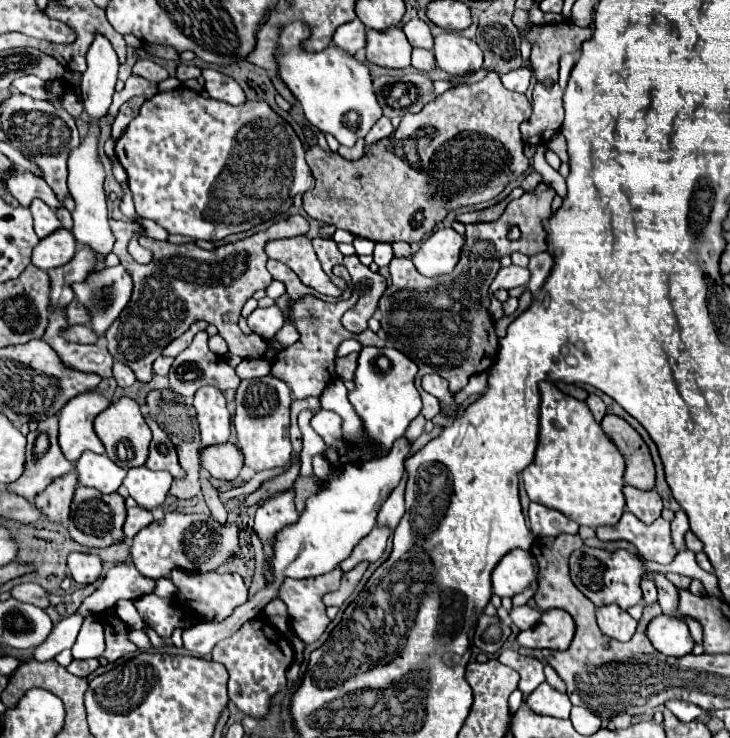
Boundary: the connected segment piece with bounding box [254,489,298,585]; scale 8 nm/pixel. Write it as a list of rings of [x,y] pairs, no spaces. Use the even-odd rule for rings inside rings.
[[[292,489],[268,499],[266,503],[262,503],[256,511],[256,521],[254,521],[254,533],[256,537],[262,541],[264,547],[264,557],[266,557],[266,565],[264,565],[264,577],[266,583],[270,585],[274,581],[274,573],[272,573],[272,549],[274,549],[274,539],[276,535],[286,527],[286,525],[294,525],[298,521],[298,511],[294,507],[294,493]]]

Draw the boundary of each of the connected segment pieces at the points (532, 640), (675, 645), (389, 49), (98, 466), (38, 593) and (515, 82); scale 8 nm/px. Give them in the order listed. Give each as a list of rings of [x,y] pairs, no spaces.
[[[552,609],[542,613],[542,619],[532,629],[520,631],[516,641],[526,649],[568,649],[576,631],[576,623],[570,613],[562,609]]]
[[[658,615],[648,623],[646,635],[650,643],[664,655],[682,657],[684,653],[690,653],[694,647],[694,639],[690,635],[688,625],[680,621],[678,617]]]
[[[398,27],[388,31],[368,31],[366,35],[366,59],[380,67],[402,69],[410,65],[412,45]]]
[[[84,451],[76,463],[78,481],[84,487],[94,487],[102,493],[114,493],[122,485],[126,471],[110,461],[108,455],[96,455],[92,451]]]
[[[20,583],[20,585],[14,585],[10,595],[18,601],[24,601],[24,603],[32,603],[32,605],[38,605],[38,607],[48,607],[48,599],[46,599],[46,591],[38,585],[38,583]]]
[[[520,67],[520,69],[514,69],[514,71],[506,73],[506,75],[502,75],[502,83],[504,83],[504,87],[510,89],[510,91],[526,93],[528,83],[530,83],[530,75],[532,75],[530,69]]]

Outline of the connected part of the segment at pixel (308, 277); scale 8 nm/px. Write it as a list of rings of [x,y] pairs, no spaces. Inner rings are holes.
[[[290,237],[290,239],[274,239],[268,241],[264,247],[270,259],[278,259],[286,263],[294,273],[302,279],[302,283],[310,285],[322,295],[340,297],[340,289],[332,285],[328,275],[322,271],[320,261],[312,249],[308,237]]]

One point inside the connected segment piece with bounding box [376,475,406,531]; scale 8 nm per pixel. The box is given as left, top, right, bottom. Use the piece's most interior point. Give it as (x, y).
(391, 513)

